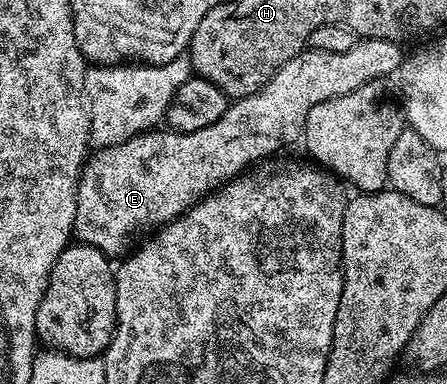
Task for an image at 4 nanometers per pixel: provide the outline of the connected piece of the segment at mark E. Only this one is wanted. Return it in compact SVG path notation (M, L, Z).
M360 38L354 44L354 48L349 48L347 52L318 52L311 48L301 50L298 56L294 56L286 64L282 64L282 68L278 68L278 72L274 72L274 76L269 80L257 94L251 94L245 98L237 98L229 105L226 112L222 112L222 116L218 120L214 120L214 124L210 124L206 128L198 128L198 132L180 133L179 130L171 128L153 128L144 131L134 137L126 140L124 143L114 144L104 149L97 149L94 156L89 157L85 161L84 168L80 172L80 187L76 190L76 228L74 238L76 242L85 242L87 246L93 246L109 256L115 254L123 255L129 249L131 244L131 234L136 234L139 230L144 230L147 226L153 228L163 227L165 224L172 222L175 218L187 212L191 206L196 205L209 194L221 189L225 184L232 182L241 177L245 173L247 166L252 166L255 162L260 162L263 158L268 158L271 154L279 152L283 146L288 146L291 142L299 143L301 141L304 125L306 124L306 116L310 116L310 108L314 108L318 104L322 104L326 100L334 100L338 96L346 96L346 92L354 92L354 88L362 88L362 84L373 82L379 78L385 80L391 79L401 69L402 63L406 57L401 43L391 42L390 40L378 40L377 38Z

